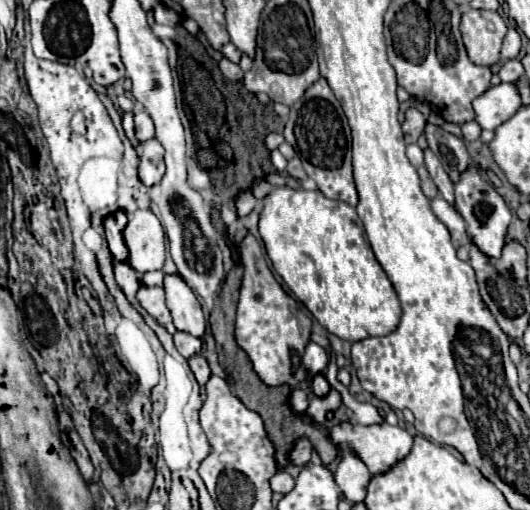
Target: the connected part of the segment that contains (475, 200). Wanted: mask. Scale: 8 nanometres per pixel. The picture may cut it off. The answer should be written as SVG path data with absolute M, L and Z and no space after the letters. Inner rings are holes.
M471 166L467 172L463 172L461 180L455 184L455 206L457 206L459 214L463 216L463 220L467 222L467 236L469 236L471 244L475 244L485 256L499 258L501 250L505 246L509 222L511 222L511 210L507 208L505 200L497 194L495 186L481 180L475 166Z

